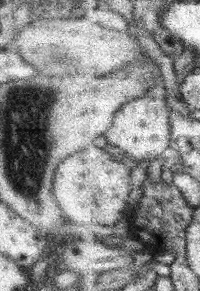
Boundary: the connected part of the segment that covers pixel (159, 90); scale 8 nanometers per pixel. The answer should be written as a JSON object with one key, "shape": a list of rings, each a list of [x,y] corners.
{"shape":[[[163,83],[153,86],[143,98],[134,100],[117,112],[116,122],[108,131],[108,138],[112,144],[110,148],[120,148],[125,152],[126,159],[155,160],[171,152],[172,144],[172,111],[166,97],[168,90]]]}

